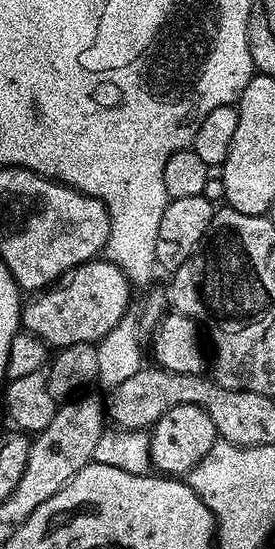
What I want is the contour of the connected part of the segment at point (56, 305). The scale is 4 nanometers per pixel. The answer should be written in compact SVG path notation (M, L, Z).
M94 259L68 274L62 289L49 287L21 310L21 329L39 338L46 347L66 349L71 343L100 343L122 324L129 309L129 277L115 262Z

